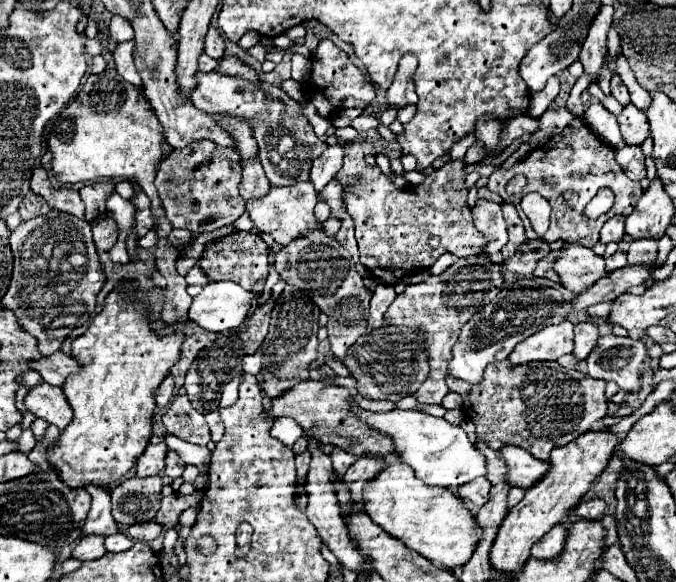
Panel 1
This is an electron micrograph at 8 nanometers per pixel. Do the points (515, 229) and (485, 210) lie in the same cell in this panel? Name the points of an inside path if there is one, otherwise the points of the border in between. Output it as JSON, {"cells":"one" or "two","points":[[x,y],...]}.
{"cells":"two","points":[[501,203],[509,236],[508,243],[502,248],[501,252]]}

